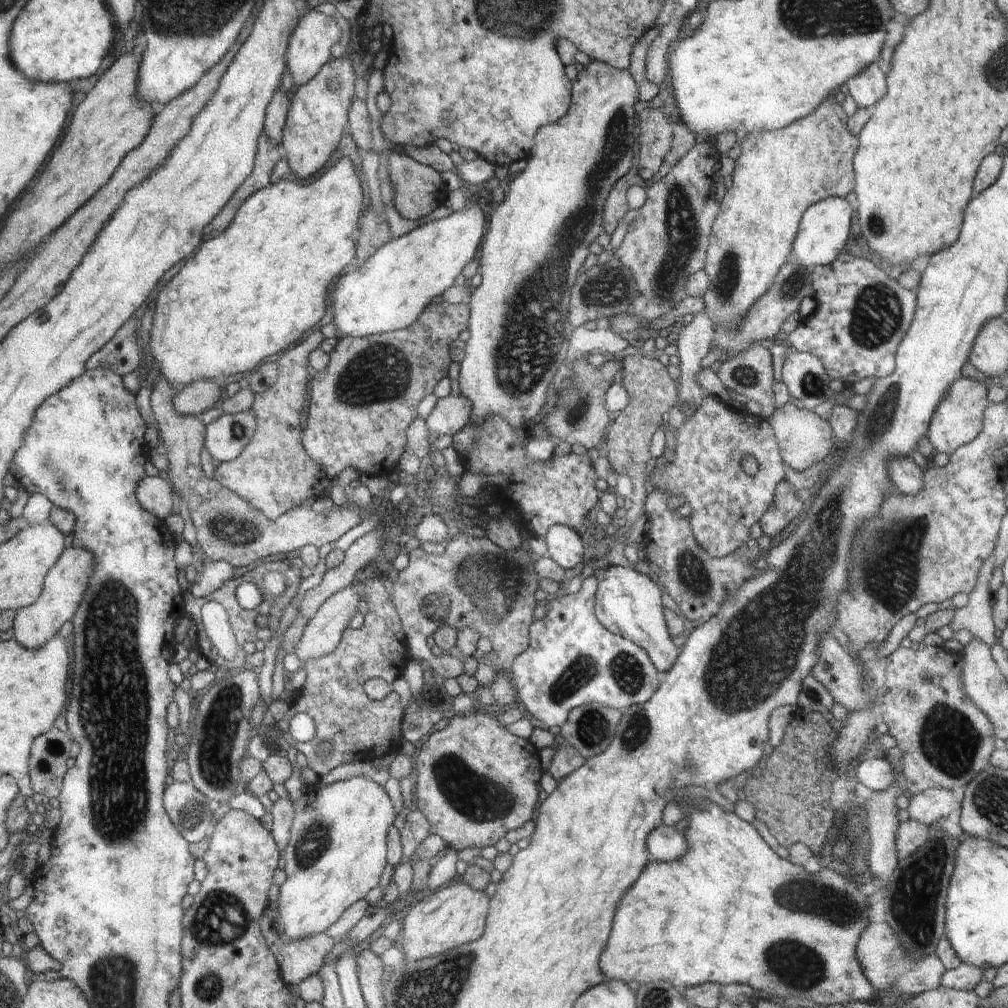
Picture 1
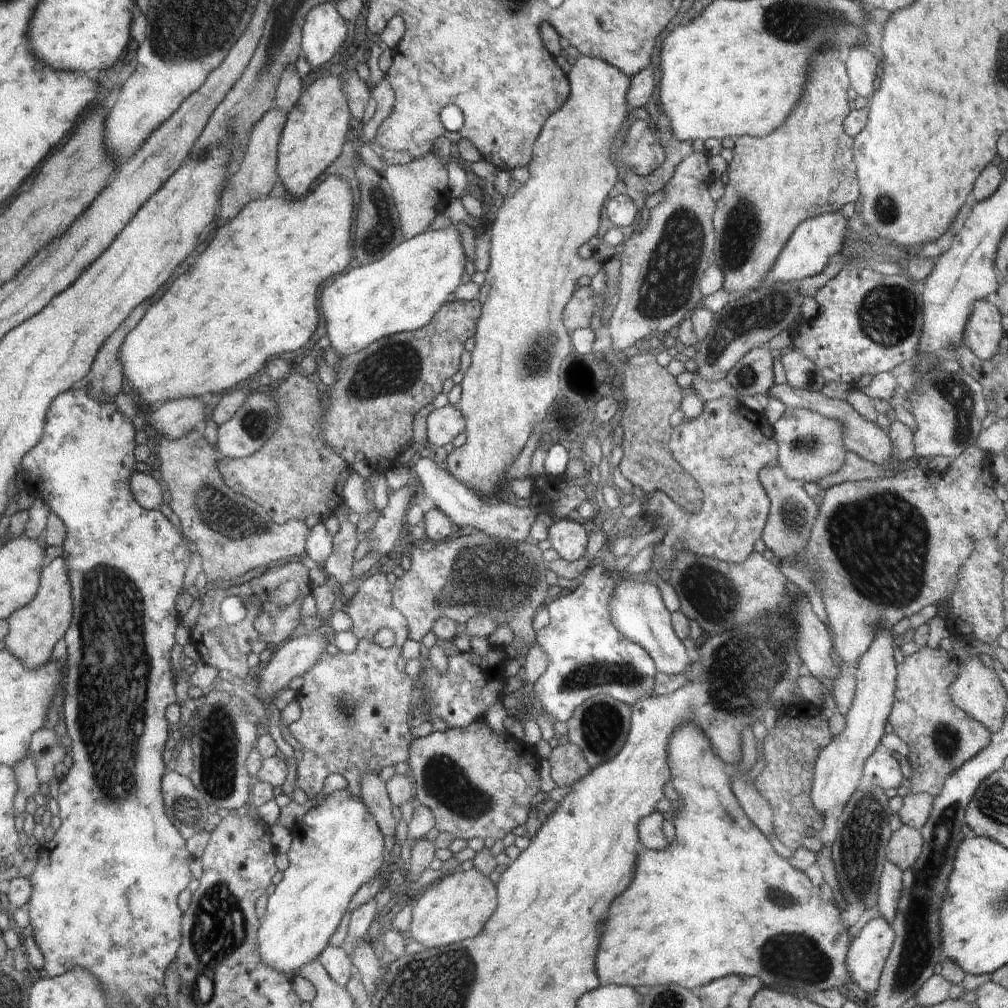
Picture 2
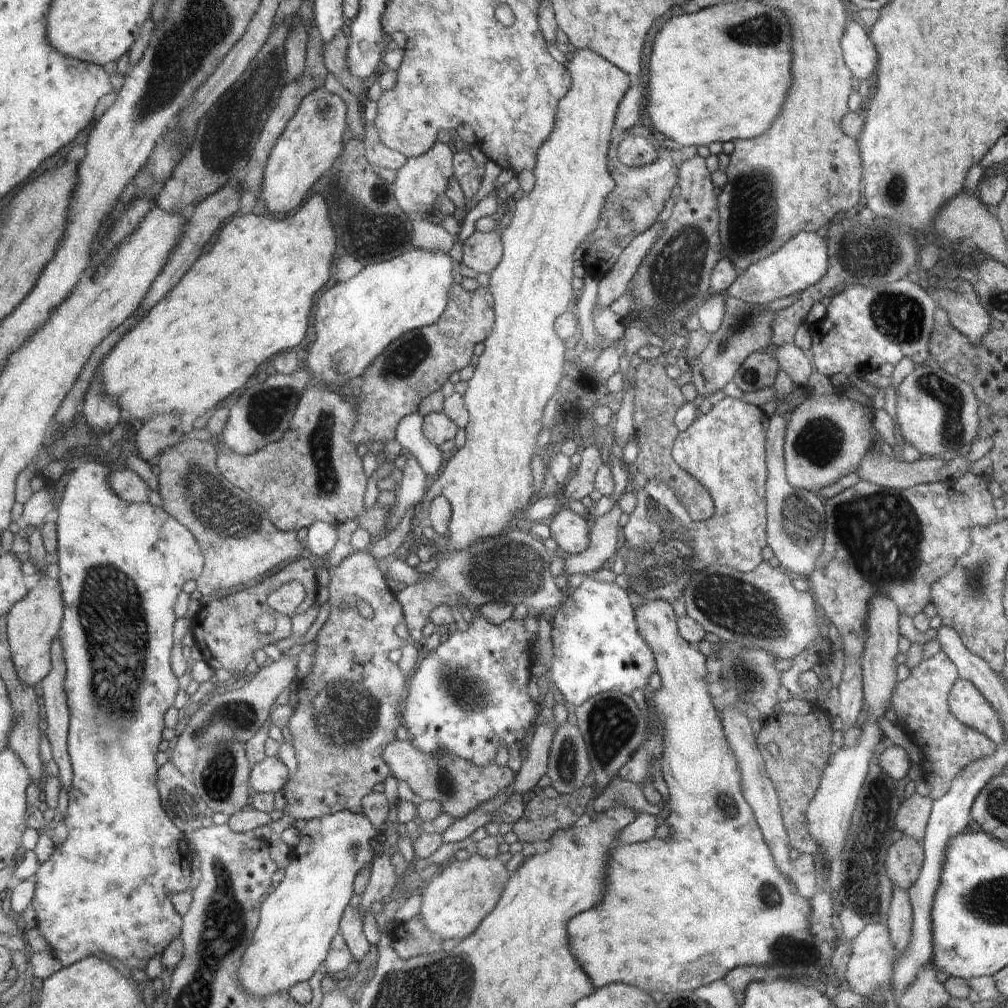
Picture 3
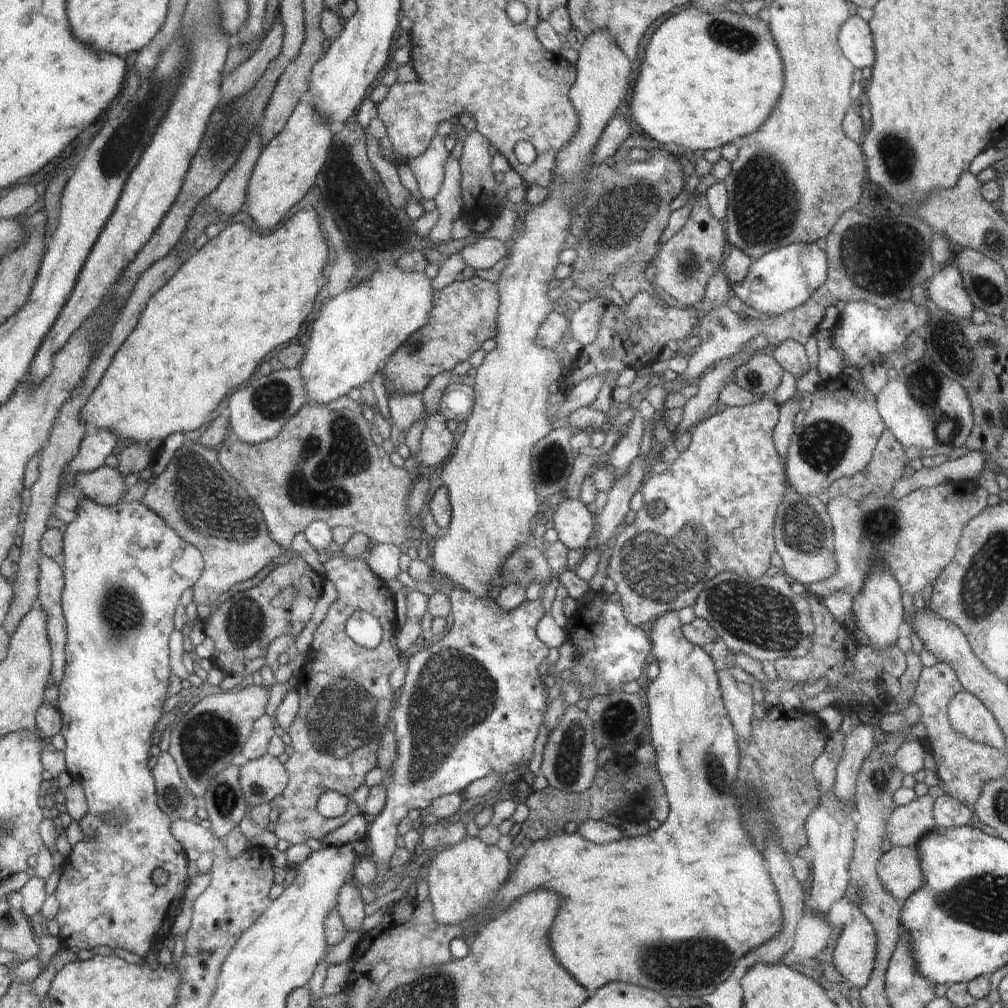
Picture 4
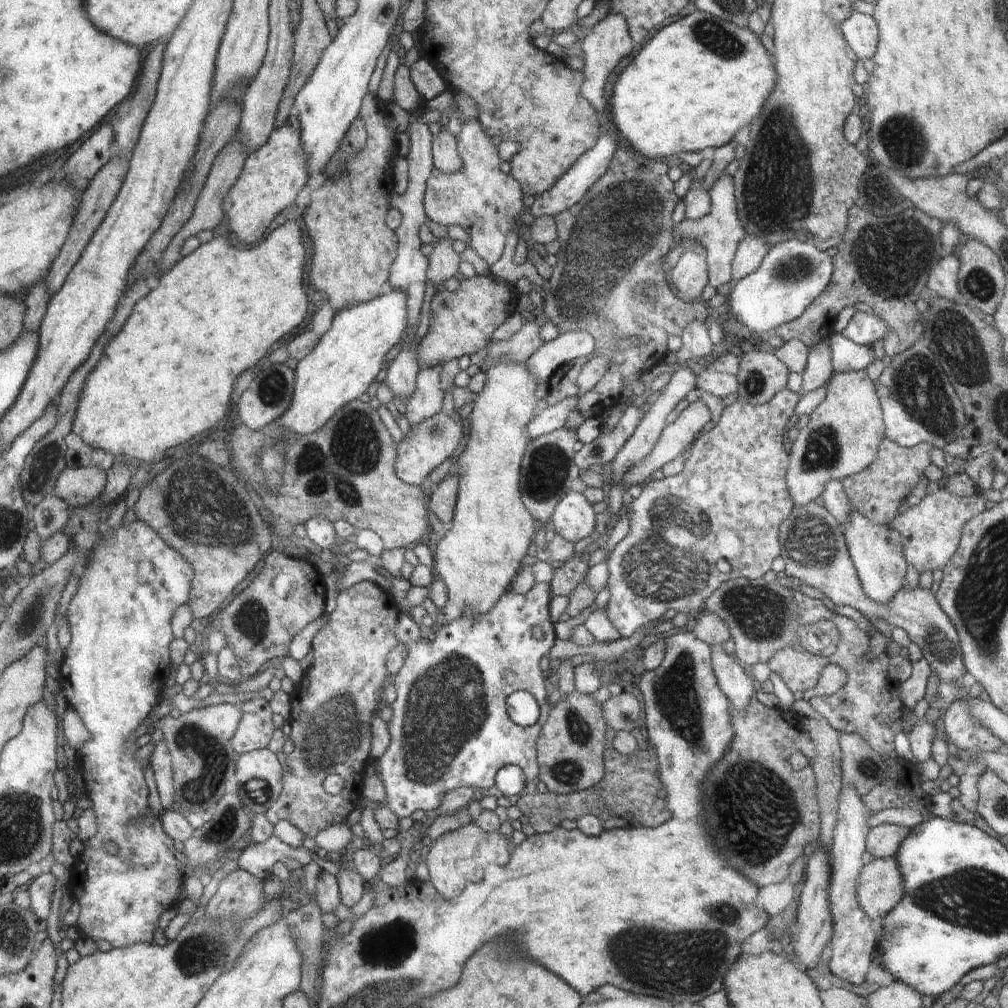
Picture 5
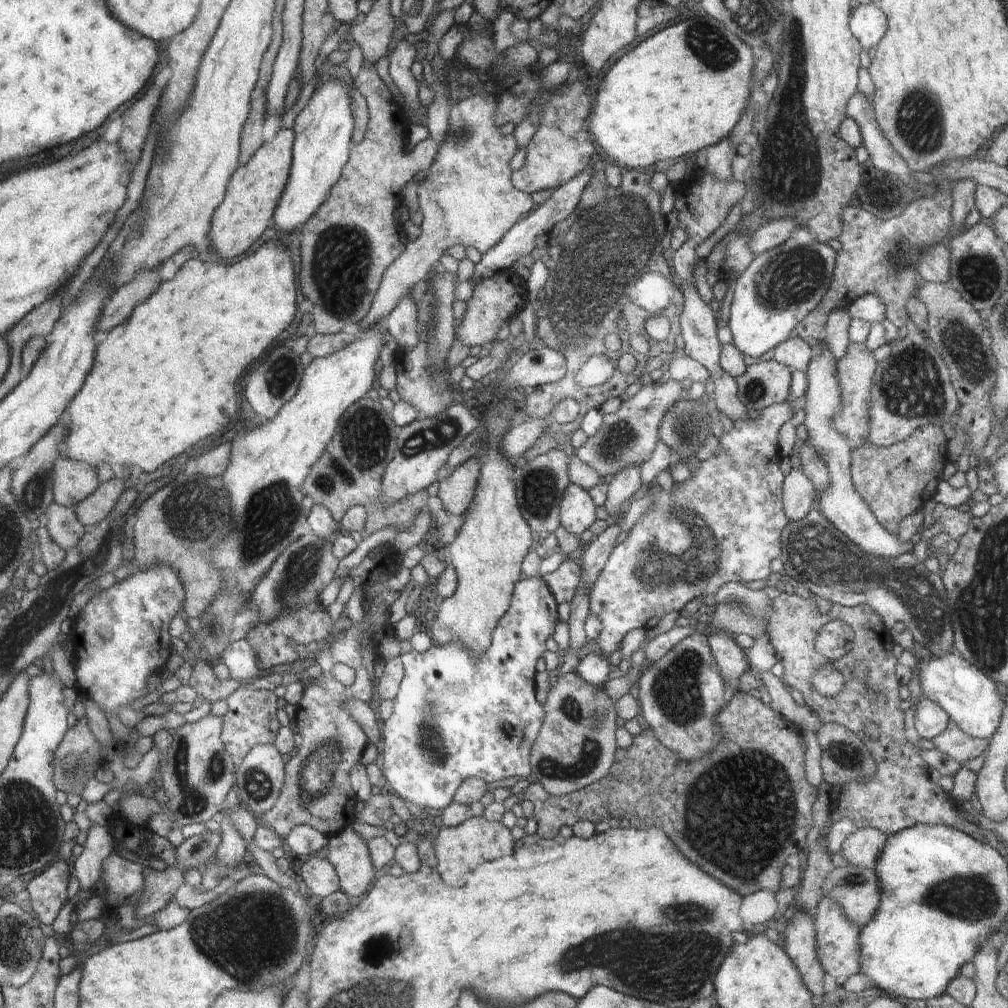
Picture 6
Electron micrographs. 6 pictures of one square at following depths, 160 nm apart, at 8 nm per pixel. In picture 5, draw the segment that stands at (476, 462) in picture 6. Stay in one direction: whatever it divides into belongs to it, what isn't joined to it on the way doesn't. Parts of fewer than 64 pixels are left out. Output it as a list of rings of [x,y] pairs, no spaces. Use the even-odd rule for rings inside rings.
[[[452,476],[443,480],[430,491],[430,509],[442,524],[448,524],[455,519],[455,507],[458,503],[459,478]]]

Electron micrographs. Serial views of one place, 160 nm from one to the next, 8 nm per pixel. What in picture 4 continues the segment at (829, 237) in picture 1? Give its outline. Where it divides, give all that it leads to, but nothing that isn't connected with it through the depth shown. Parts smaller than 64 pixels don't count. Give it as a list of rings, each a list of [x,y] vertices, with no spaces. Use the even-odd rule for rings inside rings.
[[[793,243],[789,247],[768,252],[753,261],[746,277],[731,286],[732,295],[746,306],[762,312],[764,317],[784,315],[784,312],[803,307],[827,281],[827,254],[817,244]]]

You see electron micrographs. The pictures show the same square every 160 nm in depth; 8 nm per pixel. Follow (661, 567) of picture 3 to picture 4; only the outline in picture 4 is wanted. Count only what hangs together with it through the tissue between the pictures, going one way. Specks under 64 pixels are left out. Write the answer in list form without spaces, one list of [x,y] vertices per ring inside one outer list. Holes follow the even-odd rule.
[[[773,394],[763,395],[747,406],[728,406],[693,427],[689,446],[662,474],[646,476],[639,489],[644,495],[644,506],[636,512],[632,524],[623,525],[619,530],[607,565],[607,577],[616,582],[619,602],[632,624],[652,625],[666,612],[694,606],[706,582],[715,579],[716,574],[730,572],[758,578],[770,568],[774,554],[774,516],[788,488],[785,462],[772,442],[776,422],[778,401]]]

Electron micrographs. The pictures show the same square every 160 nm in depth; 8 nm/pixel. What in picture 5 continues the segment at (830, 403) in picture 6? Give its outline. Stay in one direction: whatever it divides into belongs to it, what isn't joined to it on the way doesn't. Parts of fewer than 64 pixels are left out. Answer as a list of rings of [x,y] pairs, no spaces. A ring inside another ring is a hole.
[[[856,510],[852,511],[850,522],[842,527],[842,532],[864,596],[878,604],[892,600],[892,596],[896,596],[896,592],[906,586],[905,576],[908,570],[900,534],[888,528],[888,525],[870,523],[866,516]]]

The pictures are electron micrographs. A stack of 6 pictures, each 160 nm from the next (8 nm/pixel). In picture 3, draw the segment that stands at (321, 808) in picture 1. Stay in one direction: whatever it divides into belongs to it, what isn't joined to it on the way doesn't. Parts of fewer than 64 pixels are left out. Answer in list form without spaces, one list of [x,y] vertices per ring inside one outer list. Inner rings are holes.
[[[344,810],[319,819],[308,820],[304,831],[298,832],[299,840],[292,849],[290,865],[286,868],[282,882],[274,892],[268,894],[268,899],[264,900],[260,925],[254,934],[253,943],[243,956],[243,964],[239,970],[240,984],[248,992],[252,992],[252,996],[268,998],[282,990],[289,990],[296,985],[296,982],[311,979],[318,966],[326,961],[331,953],[332,940],[339,934],[343,913],[354,896],[354,880],[358,872],[366,864],[371,864],[374,858],[370,840],[376,836],[376,830],[370,822],[370,818],[363,813]]]

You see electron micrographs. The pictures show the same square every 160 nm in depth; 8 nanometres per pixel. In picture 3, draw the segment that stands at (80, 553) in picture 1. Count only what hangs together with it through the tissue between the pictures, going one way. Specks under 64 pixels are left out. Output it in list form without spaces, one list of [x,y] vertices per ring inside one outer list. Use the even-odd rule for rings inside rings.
[[[42,575],[38,584],[6,615],[6,636],[16,676],[28,686],[33,687],[36,682],[45,680],[51,675],[53,666],[51,648],[59,638],[63,618],[67,612],[59,586],[59,578],[53,579]]]

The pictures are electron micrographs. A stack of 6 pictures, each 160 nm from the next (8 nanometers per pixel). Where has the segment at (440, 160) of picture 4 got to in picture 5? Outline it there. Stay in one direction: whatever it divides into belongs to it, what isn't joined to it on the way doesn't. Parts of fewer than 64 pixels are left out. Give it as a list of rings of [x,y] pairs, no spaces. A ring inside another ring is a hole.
[[[472,117],[461,124],[457,135],[457,149],[461,160],[461,169],[455,173],[441,173],[434,168],[427,181],[423,199],[425,215],[434,222],[457,224],[467,231],[471,249],[476,251],[492,267],[502,256],[506,236],[516,228],[516,220],[524,208],[519,181],[510,173],[500,170],[498,148],[483,128],[478,117]]]

